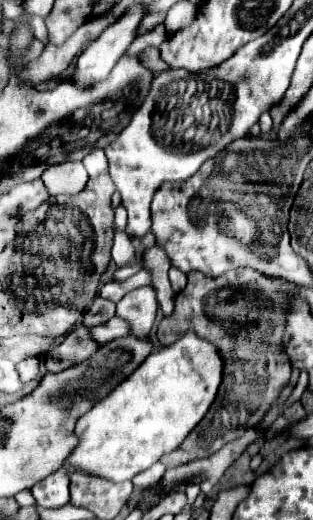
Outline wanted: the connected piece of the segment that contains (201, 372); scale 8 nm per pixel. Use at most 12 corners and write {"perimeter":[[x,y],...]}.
{"perimeter":[[192,329],[76,421],[68,465],[130,481],[174,451],[222,383]]}

